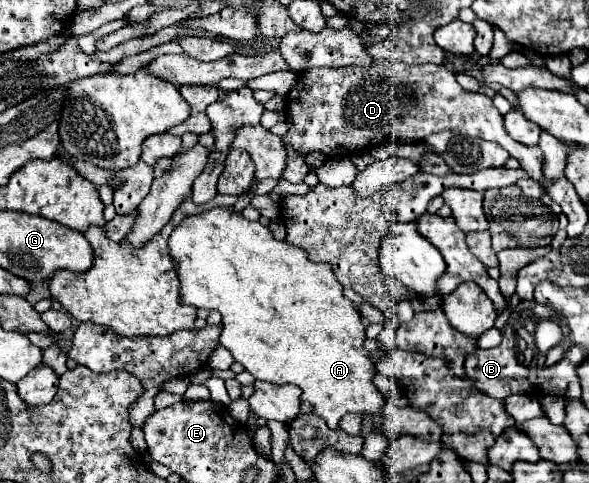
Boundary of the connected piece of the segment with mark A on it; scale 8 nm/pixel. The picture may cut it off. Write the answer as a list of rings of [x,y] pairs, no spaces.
[[[213,207],[199,215],[187,217],[181,221],[181,225],[177,225],[177,229],[173,229],[168,245],[171,259],[177,263],[181,303],[221,313],[221,345],[233,355],[233,359],[245,369],[259,367],[259,373],[257,369],[247,369],[259,381],[273,385],[293,383],[301,387],[301,401],[311,403],[315,413],[323,417],[331,429],[339,427],[343,415],[351,411],[367,411],[377,429],[365,437],[363,455],[377,463],[389,447],[389,439],[379,427],[383,423],[385,397],[371,381],[375,375],[375,365],[361,345],[365,341],[365,325],[361,323],[359,309],[347,297],[343,297],[343,287],[329,265],[309,261],[303,249],[273,239],[265,225],[247,221],[233,207]]]

